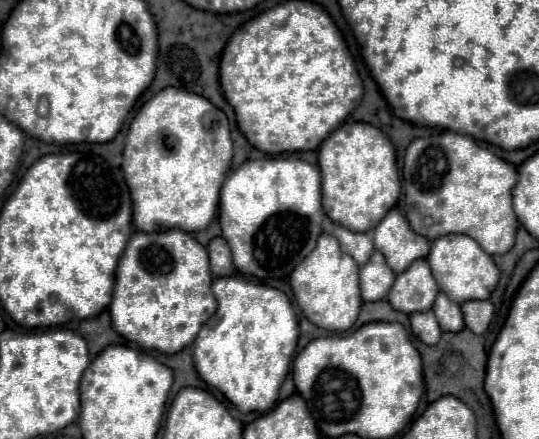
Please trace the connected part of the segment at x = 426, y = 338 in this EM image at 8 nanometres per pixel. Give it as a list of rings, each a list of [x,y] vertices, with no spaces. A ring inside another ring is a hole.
[[[430,310],[410,314],[410,324],[412,324],[412,334],[424,344],[436,344],[442,336],[438,320],[434,320],[434,312]]]

